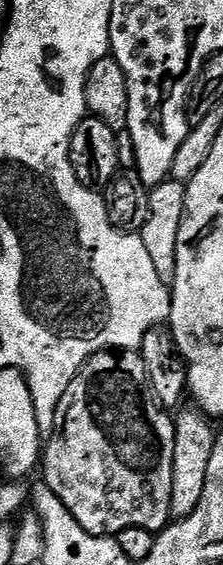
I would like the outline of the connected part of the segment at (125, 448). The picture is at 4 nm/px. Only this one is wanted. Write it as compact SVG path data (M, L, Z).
M102 352L99 354L92 354L88 360L83 364L83 368L75 376L75 380L71 380L71 384L67 388L67 392L63 392L63 400L59 400L59 408L55 412L55 424L53 429L55 433L44 443L43 446L43 470L45 466L45 478L43 478L44 485L51 488L51 492L55 492L55 496L59 496L59 500L63 500L63 504L67 508L67 512L71 512L71 516L75 516L75 520L88 532L94 534L97 538L107 538L123 533L127 528L139 528L140 530L148 530L150 532L160 532L170 525L171 515L169 509L171 508L171 464L174 460L175 454L175 428L173 427L174 419L168 418L165 414L160 402L157 401L157 396L153 392L153 387L149 385L149 376L145 373L145 363L142 362L140 353L137 352Z

